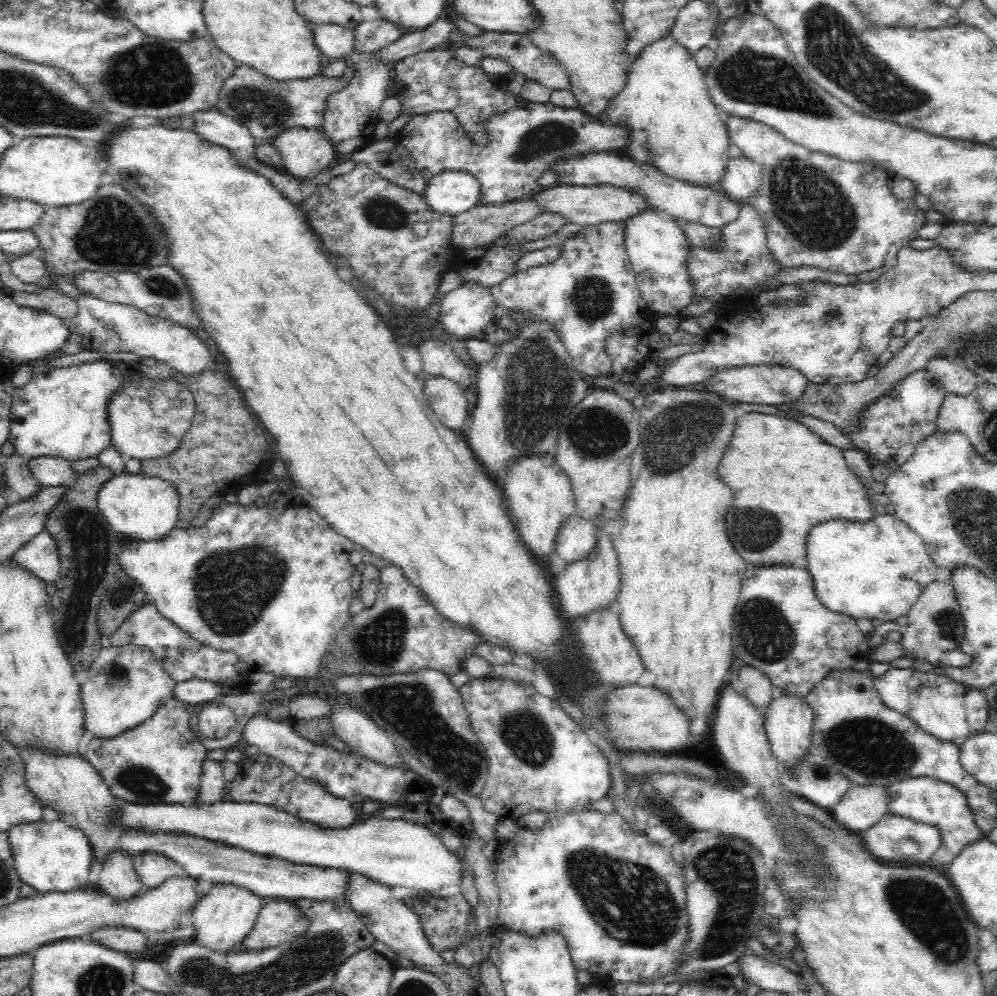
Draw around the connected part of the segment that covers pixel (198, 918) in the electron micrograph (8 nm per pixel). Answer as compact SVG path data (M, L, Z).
M213 884L210 891L198 902L198 906L192 910L194 942L204 949L220 954L249 950L243 942L254 928L262 908L260 899L257 894L239 886Z

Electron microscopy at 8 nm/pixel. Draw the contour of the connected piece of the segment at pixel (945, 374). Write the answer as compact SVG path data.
M931 358L924 368L940 380L947 395L963 397L976 390L980 384L976 379L977 374L968 370L960 362Z

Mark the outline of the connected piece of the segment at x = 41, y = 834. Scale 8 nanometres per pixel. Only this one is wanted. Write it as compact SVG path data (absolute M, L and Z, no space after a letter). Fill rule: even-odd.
M46 817L40 822L18 825L8 832L14 867L21 882L37 892L65 893L80 888L91 888L93 848L87 834L78 827L57 817Z

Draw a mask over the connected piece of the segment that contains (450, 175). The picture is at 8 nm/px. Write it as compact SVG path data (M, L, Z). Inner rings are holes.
M449 171L432 178L423 197L433 212L454 217L481 205L480 195L481 187L474 176Z

